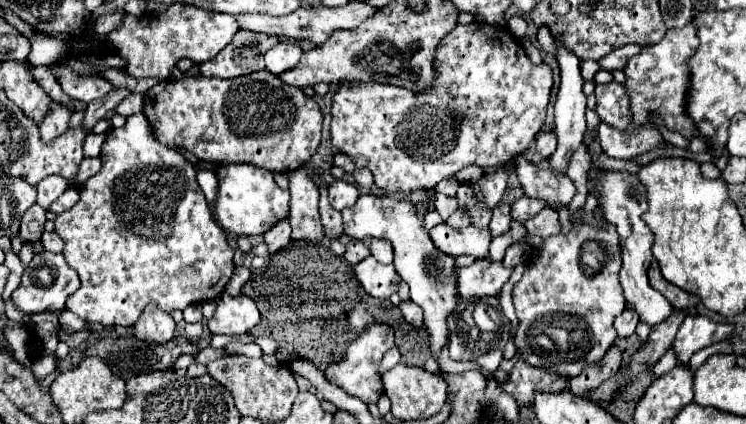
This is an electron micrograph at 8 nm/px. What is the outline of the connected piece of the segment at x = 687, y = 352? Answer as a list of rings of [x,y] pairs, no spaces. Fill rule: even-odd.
[[[688,315],[676,333],[672,349],[678,357],[678,361],[686,363],[686,361],[690,361],[690,357],[696,351],[700,351],[712,343],[718,343],[718,341],[726,339],[728,335],[730,335],[730,325],[718,325],[702,315],[698,315],[698,317]],[[718,331],[724,331],[724,333],[720,335]]]

